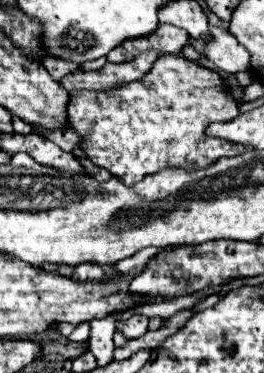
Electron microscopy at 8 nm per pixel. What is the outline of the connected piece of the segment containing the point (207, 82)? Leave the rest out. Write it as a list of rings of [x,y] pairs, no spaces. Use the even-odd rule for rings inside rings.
[[[161,56],[149,74],[133,84],[125,84],[121,92],[113,92],[113,96],[105,96],[105,92],[77,92],[69,100],[69,122],[73,130],[79,132],[85,140],[81,148],[87,158],[99,166],[109,170],[113,176],[125,182],[125,186],[133,186],[149,174],[155,174],[163,168],[207,168],[219,158],[229,158],[229,142],[207,136],[205,130],[213,122],[227,122],[239,115],[238,101],[229,94],[225,80],[209,68],[199,66],[183,56]]]

